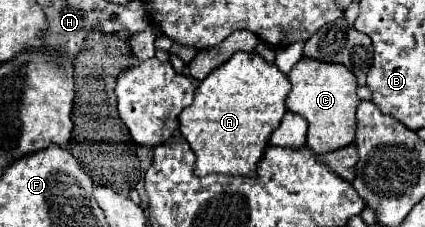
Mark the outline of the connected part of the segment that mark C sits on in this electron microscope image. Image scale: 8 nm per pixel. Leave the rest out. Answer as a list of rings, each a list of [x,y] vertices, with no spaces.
[[[303,57],[287,75],[291,81],[291,91],[287,97],[287,109],[299,113],[307,119],[307,147],[313,153],[329,153],[351,145],[355,139],[357,127],[357,79],[341,63],[321,63],[315,59]]]

